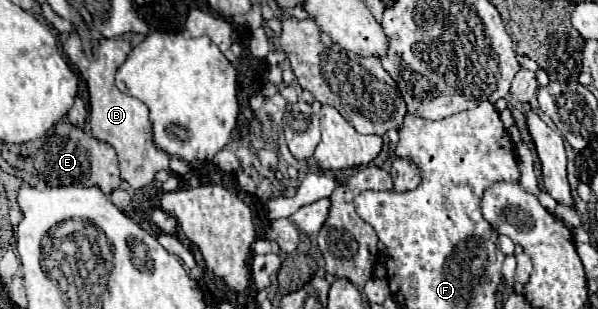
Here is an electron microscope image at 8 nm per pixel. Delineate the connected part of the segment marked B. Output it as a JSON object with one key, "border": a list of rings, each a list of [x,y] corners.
{"border":[[[75,26],[75,34],[71,34],[69,40],[63,44],[63,52],[87,80],[91,134],[97,140],[103,140],[115,148],[121,168],[121,180],[125,180],[135,190],[149,186],[159,170],[169,168],[169,154],[153,142],[149,108],[141,100],[123,94],[115,86],[115,72],[131,52],[131,42],[125,38],[107,40],[97,32],[81,30]]]}

